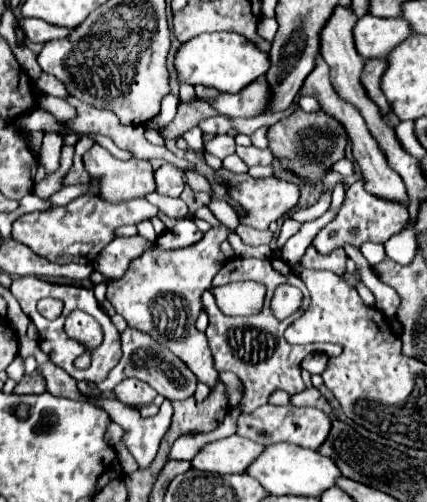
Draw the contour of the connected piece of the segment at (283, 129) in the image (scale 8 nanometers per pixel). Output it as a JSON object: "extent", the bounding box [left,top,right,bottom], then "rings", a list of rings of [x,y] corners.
{"extent":[270,108,348,180],"rings":[[[298,108],[288,118],[270,126],[270,150],[274,152],[274,158],[282,162],[284,170],[290,170],[300,178],[320,180],[338,160],[344,158],[348,142],[346,128],[342,128],[332,116],[326,116],[326,112],[304,112]]]}

